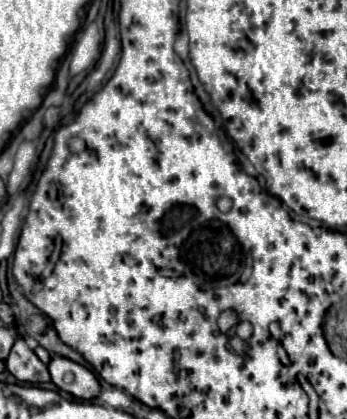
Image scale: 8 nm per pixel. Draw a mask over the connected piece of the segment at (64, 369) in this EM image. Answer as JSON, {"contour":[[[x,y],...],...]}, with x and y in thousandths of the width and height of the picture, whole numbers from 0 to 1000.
{"contour":[[[156,850],[150,864],[138,869],[138,883],[150,893],[150,912],[173,926],[202,936],[219,950],[236,955],[265,955],[288,940],[288,912],[282,902],[242,874],[179,854],[179,850]]]}

